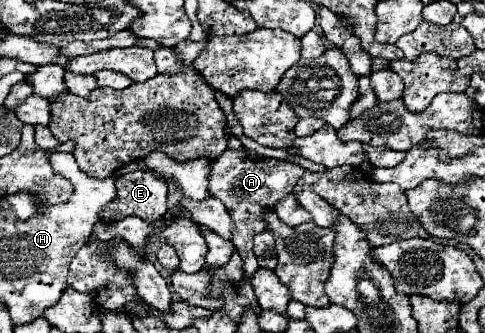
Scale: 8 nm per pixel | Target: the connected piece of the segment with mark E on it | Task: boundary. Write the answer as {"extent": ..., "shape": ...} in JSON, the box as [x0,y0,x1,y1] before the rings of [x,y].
{"extent":[101,171,167,221],"shape":[[[131,171],[125,175],[125,179],[115,181],[117,187],[117,203],[115,205],[105,205],[101,210],[101,219],[125,219],[129,215],[137,215],[145,221],[157,221],[167,213],[167,183],[161,179],[161,175],[153,171]]]}

